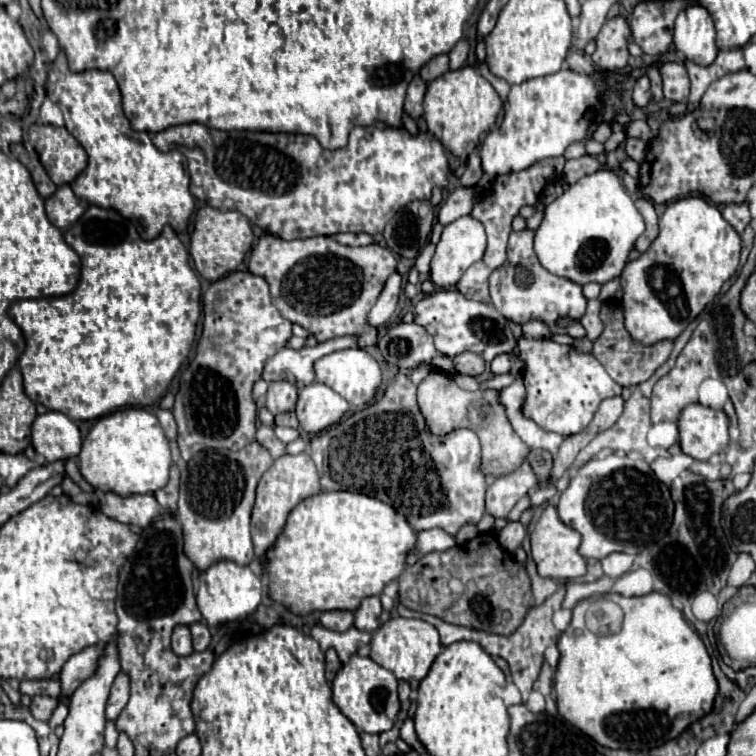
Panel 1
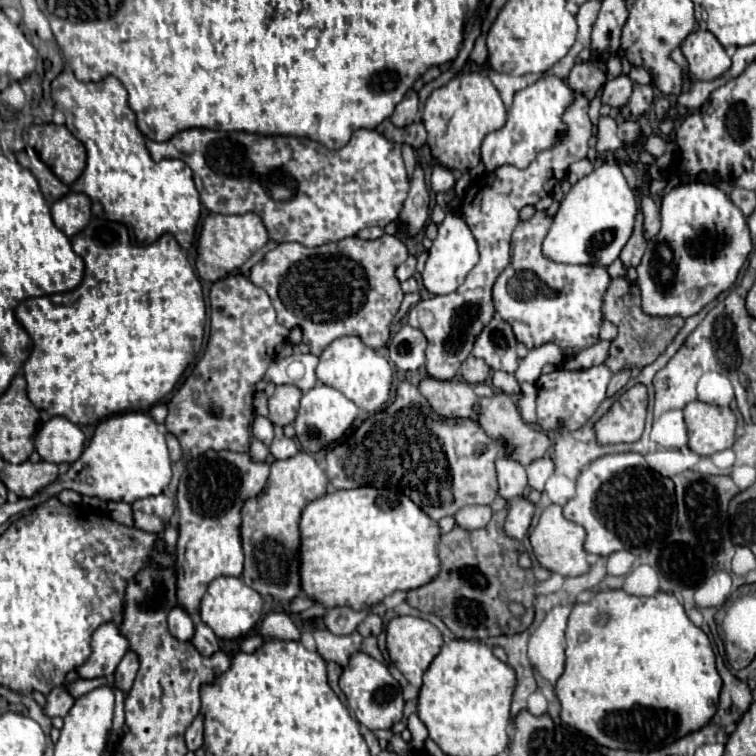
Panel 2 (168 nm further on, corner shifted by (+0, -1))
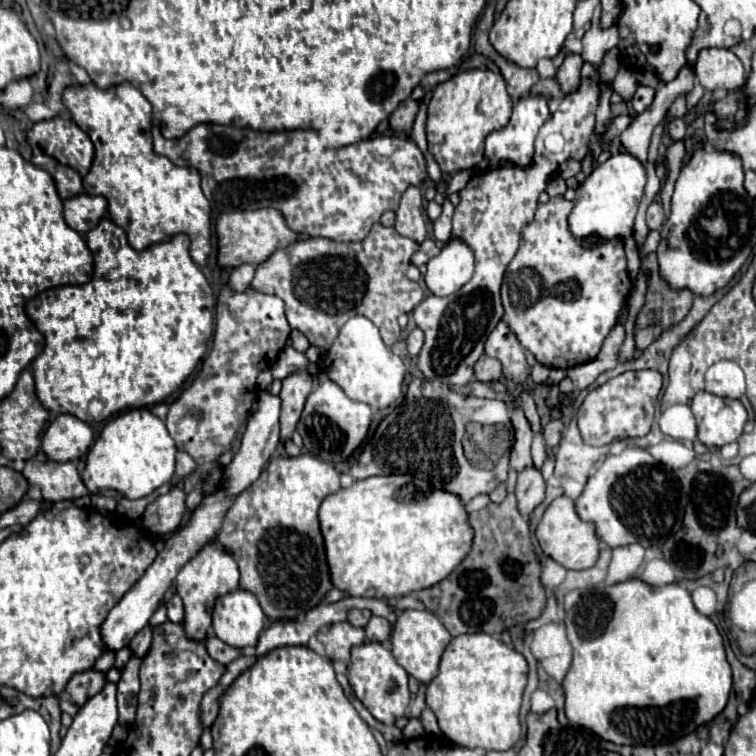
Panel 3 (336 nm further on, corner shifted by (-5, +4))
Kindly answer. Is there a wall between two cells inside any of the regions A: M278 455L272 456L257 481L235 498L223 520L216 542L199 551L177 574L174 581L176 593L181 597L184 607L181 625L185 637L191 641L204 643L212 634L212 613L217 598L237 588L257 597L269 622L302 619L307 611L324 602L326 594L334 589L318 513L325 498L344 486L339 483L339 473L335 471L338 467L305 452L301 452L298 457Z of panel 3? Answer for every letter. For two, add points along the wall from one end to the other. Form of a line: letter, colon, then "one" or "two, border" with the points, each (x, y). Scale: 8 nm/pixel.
A: two, border (215, 542), (236, 562), (239, 574), (238, 587)

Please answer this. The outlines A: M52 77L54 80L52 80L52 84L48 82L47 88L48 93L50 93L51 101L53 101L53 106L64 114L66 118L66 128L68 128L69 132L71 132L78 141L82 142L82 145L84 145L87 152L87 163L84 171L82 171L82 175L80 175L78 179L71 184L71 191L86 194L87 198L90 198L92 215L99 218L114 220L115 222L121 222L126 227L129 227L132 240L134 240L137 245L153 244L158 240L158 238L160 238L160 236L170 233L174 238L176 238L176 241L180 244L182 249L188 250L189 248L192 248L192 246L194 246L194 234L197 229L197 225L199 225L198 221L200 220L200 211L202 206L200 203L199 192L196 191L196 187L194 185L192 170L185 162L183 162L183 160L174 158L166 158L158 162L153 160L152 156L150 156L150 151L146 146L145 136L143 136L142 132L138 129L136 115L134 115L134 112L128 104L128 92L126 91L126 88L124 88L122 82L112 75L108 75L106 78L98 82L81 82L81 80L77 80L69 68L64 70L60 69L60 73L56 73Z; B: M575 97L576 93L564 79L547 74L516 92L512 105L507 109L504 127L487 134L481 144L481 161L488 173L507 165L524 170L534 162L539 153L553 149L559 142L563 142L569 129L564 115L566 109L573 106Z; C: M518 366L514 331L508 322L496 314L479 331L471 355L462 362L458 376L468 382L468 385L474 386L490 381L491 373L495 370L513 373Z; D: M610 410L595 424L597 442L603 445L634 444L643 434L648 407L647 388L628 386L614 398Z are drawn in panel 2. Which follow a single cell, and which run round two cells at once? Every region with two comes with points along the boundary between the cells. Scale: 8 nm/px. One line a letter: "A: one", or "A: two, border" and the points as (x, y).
A: one
B: one
C: two, border (471, 355), (479, 357), (492, 371)
D: one

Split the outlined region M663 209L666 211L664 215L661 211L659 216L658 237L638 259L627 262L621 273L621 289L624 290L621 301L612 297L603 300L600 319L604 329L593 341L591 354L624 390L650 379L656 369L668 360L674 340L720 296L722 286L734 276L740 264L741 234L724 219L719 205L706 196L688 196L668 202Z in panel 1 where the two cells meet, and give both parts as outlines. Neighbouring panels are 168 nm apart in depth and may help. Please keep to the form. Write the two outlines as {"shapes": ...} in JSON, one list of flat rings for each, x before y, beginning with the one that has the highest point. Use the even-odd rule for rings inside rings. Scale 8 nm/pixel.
{"shapes":[[[688,196,668,202,663,209,666,211,664,215,661,211,659,216,658,237,638,259,627,262,621,273,624,290,621,303,627,333,643,345,677,339,686,326,720,296,722,286,734,276,740,264,741,234,724,219,719,205,706,196]],[[612,297,603,300,600,319,604,329,600,337,593,341,591,354,602,364,602,367,606,369,612,380,621,385,624,390,630,390,638,383,650,379,656,369,660,368,668,360,673,351,674,340,657,341,652,345,643,345,643,343,637,343,632,340,630,333,627,333,623,306,620,300,618,301]]]}

